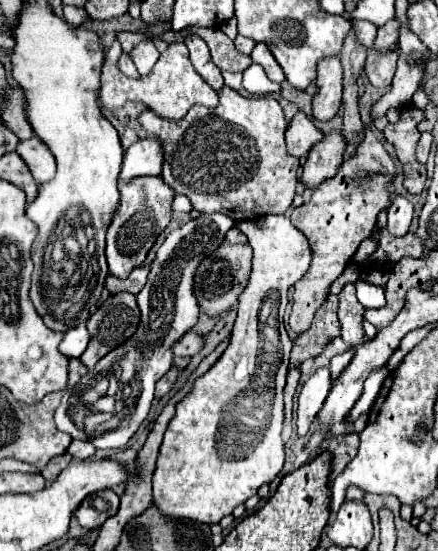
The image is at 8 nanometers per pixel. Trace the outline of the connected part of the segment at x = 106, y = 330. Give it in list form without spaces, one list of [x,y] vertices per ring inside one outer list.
[[[121,292],[111,296],[103,306],[87,320],[91,342],[81,354],[81,362],[93,368],[107,352],[129,340],[139,326],[139,306],[133,294]]]

